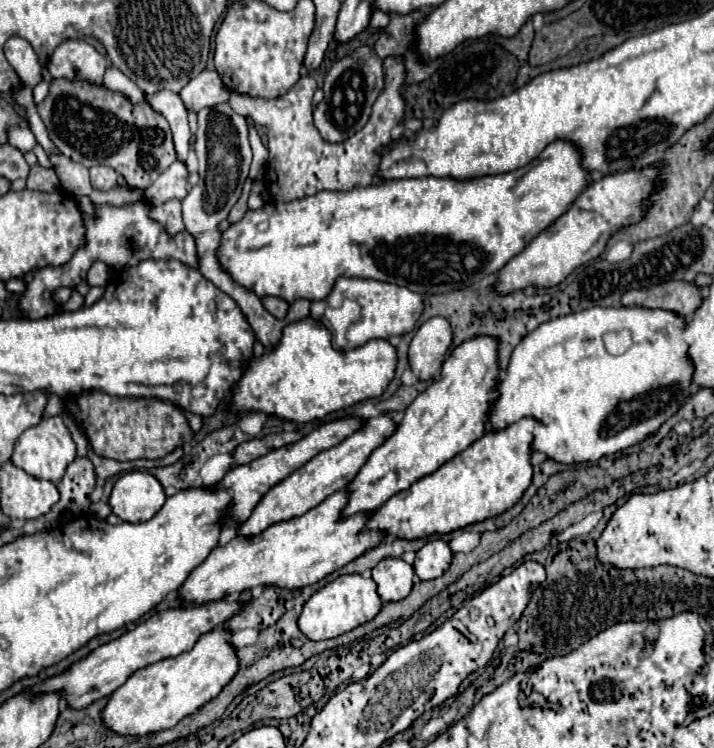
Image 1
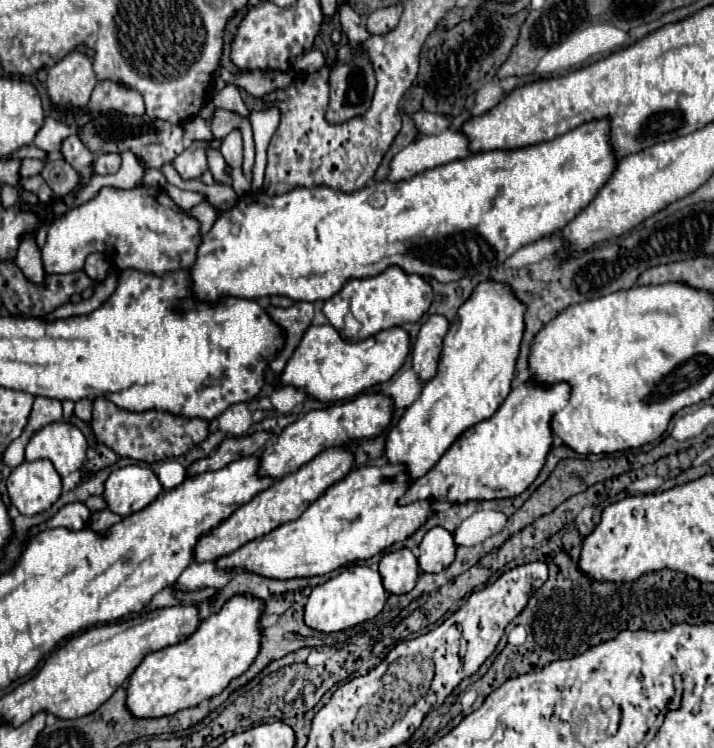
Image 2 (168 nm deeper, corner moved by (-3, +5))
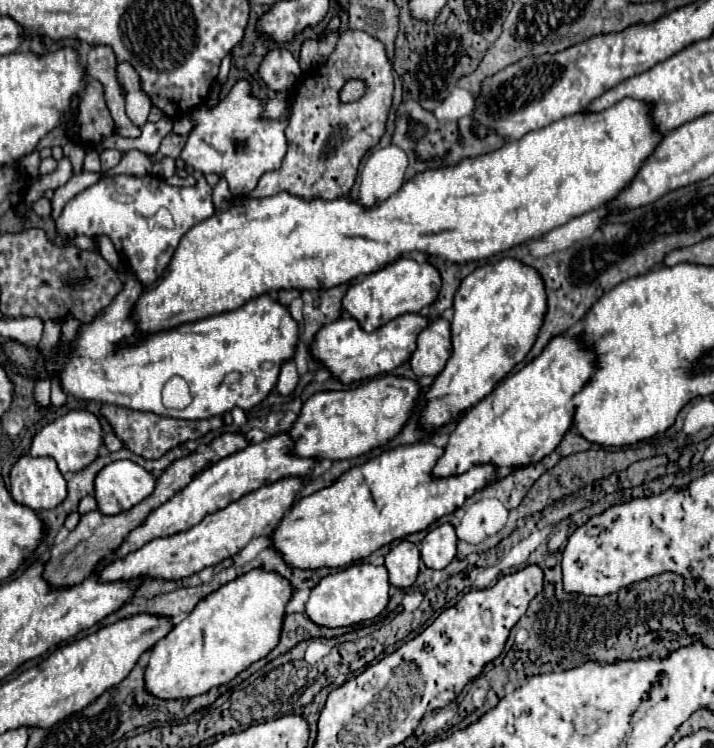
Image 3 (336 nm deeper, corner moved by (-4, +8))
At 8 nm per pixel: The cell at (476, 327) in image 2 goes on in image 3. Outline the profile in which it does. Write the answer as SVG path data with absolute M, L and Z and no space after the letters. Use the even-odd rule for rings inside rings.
M504 257L496 263L476 267L464 277L454 295L452 357L426 393L428 403L420 425L432 431L484 399L532 349L544 321L544 311L544 279L540 279L534 267L520 263L520 259Z

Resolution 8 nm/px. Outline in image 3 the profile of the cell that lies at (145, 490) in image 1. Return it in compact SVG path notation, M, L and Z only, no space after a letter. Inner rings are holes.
M114 461L96 475L94 497L98 511L118 515L146 499L154 491L154 475L132 461Z

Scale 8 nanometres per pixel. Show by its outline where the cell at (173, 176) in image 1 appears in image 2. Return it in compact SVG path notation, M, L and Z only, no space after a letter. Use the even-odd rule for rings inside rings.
M193 142L171 164L173 164L173 168L179 172L179 176L183 180L195 180L195 178L199 178L205 172L205 168L207 168L205 142Z

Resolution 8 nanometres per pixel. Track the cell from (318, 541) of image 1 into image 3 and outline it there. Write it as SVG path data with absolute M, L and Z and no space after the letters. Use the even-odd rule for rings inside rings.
M416 441L388 449L364 465L346 471L334 485L298 501L284 515L272 533L274 547L282 551L288 565L298 569L346 567L372 555L382 545L428 529L498 477L498 467L486 463L468 469L464 475L436 479L432 469L442 453L444 449L432 441Z

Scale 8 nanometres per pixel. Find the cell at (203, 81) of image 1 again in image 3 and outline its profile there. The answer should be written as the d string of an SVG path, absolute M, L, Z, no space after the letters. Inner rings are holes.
M272 49L266 53L264 63L260 65L260 77L272 91L284 91L302 73L298 61L290 55L288 49Z

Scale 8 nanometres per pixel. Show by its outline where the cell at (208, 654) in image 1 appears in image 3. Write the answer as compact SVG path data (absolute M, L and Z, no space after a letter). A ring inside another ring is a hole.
M256 567L240 575L240 579L222 585L220 589L198 601L194 611L178 625L174 625L172 631L152 647L152 655L148 659L144 675L148 691L160 699L190 699L210 691L212 687L220 687L232 681L240 671L248 669L254 661L266 657L278 645L284 609L292 593L292 583L288 583L288 579L276 575L276 571L264 571L262 567Z

